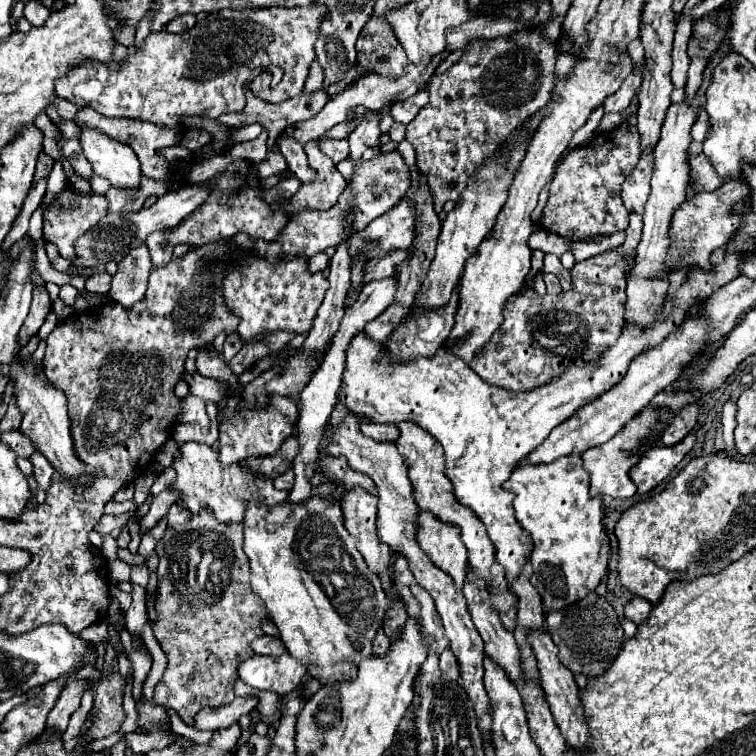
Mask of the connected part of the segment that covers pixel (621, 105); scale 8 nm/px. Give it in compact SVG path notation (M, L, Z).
M634 69L634 73L622 83L622 87L610 95L606 101L604 101L604 111L606 113L612 113L612 111L622 111L630 105L630 99L634 97L636 93L636 87L642 83L642 75L638 69Z

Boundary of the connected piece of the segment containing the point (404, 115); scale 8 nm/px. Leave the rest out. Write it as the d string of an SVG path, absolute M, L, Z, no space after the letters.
M424 89L424 91L418 91L414 97L410 97L406 101L394 103L392 105L392 117L394 117L394 121L408 125L426 103L428 103L428 91Z

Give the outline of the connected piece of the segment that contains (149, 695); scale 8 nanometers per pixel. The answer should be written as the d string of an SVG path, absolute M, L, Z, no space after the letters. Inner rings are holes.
M147 623L142 630L142 638L152 655L152 667L143 683L143 694L145 698L155 703L153 700L154 688L161 679L167 665L167 657L154 637L151 626Z

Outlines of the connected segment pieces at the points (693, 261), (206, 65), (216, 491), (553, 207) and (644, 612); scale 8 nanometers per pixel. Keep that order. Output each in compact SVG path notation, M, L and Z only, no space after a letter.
M730 179L724 183L718 191L710 193L696 193L694 199L686 199L682 207L674 213L674 223L672 223L672 245L670 245L670 263L668 263L668 273L672 269L684 267L684 265L697 265L702 269L712 269L710 263L710 253L716 247L722 247L730 241L730 235L740 227L742 215L744 213L734 213L734 205L746 201L750 195L750 187L742 179Z
M324 5L294 9L270 7L258 11L222 9L208 13L206 19L198 21L186 33L176 35L166 29L150 33L142 51L132 51L122 63L112 61L106 67L84 63L82 67L74 67L66 79L58 79L56 91L78 107L88 105L106 117L140 119L158 127L178 129L186 115L202 117L212 113L212 119L218 119L224 113L240 111L246 103L242 95L246 79L268 57L288 73L284 99L292 99L302 93L308 69L316 59L314 43L326 15L328 7Z
M184 443L184 445L180 445L180 451L182 451L182 459L172 463L172 467L178 473L172 489L182 491L184 507L188 507L190 513L198 513L200 509L208 509L216 515L216 519L220 523L244 523L244 511L246 511L248 501L242 501L242 497L248 497L248 491L250 491L250 497L258 495L256 477L250 479L248 477L250 473L242 471L240 465L220 467L218 453L212 451L208 445Z
M620 125L618 129L596 135L588 143L568 151L566 157L556 163L556 171L550 183L550 195L540 217L542 227L556 235L562 235L568 241L580 241L596 235L612 235L616 233L616 229L626 230L629 225L629 215L620 197L620 187L624 179L634 171L638 159L640 159L640 135L634 125Z
M634 597L634 599L626 605L624 615L626 615L630 621L634 621L636 625L642 625L642 623L646 623L646 619L650 617L650 611L652 611L652 603L650 603L650 601L646 601L646 599L642 599L642 597Z

